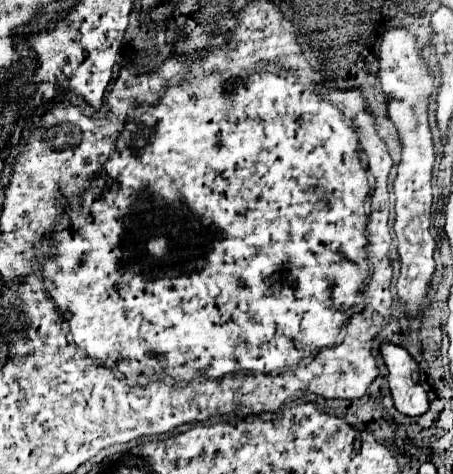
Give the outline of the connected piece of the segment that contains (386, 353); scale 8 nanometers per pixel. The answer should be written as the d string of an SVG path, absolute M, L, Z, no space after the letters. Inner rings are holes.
M384 342L380 354L388 368L388 386L398 412L420 416L428 410L428 396L420 386L420 370L414 358L398 344Z

